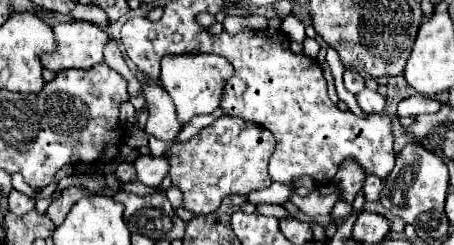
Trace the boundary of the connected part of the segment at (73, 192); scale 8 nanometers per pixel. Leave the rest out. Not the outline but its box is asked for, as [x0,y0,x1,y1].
[45,186,90,226]

